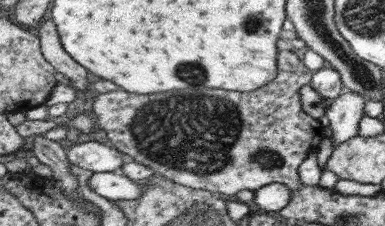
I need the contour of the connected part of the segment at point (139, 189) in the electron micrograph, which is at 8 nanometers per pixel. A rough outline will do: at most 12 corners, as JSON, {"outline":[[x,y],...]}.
{"outline":[[121,172],[93,173],[88,186],[112,201],[135,200],[143,185]]}

